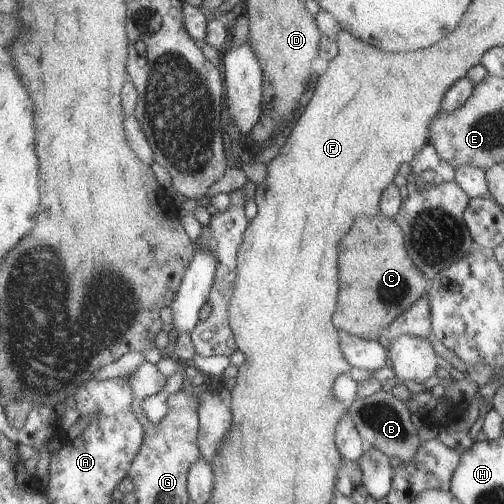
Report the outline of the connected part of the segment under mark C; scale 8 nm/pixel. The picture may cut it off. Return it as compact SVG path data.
M382 212L373 217L366 214L355 219L350 234L343 238L343 256L339 256L339 264L343 264L341 284L343 292L339 294L338 310L334 314L335 326L341 332L372 340L379 338L408 308L425 296L432 285L428 276L421 272L414 263L406 245L406 234L394 217L385 216Z

